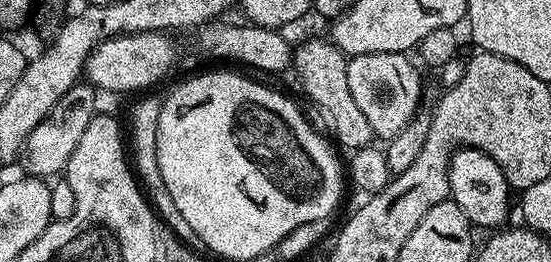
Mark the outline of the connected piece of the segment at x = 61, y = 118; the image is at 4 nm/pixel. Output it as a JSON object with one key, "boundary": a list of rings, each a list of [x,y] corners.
{"boundary":[[[88,82],[76,83],[73,89],[61,96],[23,143],[19,161],[23,164],[24,173],[30,177],[50,178],[49,176],[66,169],[69,156],[73,154],[82,133],[97,113],[97,96],[99,94],[96,87]]]}

